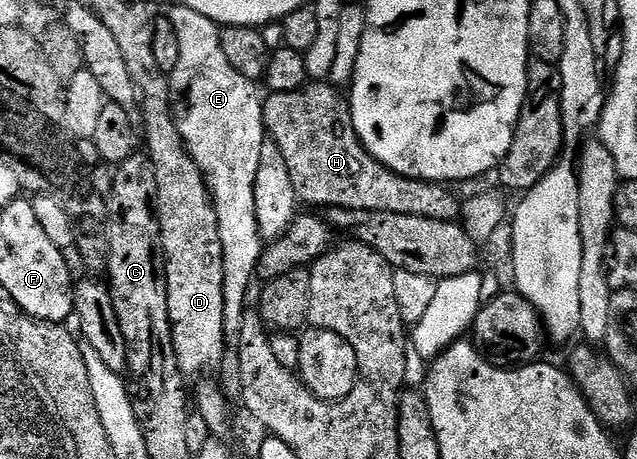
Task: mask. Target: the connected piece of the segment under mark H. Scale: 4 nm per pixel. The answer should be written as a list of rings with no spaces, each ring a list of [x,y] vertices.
[[[314,81],[312,84],[306,84],[302,90],[295,92],[279,92],[278,94],[269,94],[264,99],[265,108],[265,132],[266,135],[275,143],[279,144],[279,152],[283,152],[283,160],[287,160],[287,172],[291,172],[291,184],[295,188],[298,199],[302,203],[310,202],[313,206],[321,206],[320,208],[328,208],[338,206],[339,208],[351,208],[352,210],[366,210],[367,212],[399,212],[400,214],[410,214],[411,216],[427,216],[431,220],[443,220],[451,222],[460,219],[462,199],[459,200],[452,194],[448,185],[440,182],[420,182],[418,178],[405,178],[401,174],[396,174],[387,169],[383,164],[379,164],[379,160],[375,160],[365,151],[365,145],[359,140],[359,136],[355,132],[355,124],[353,123],[353,111],[350,103],[347,101],[340,89],[332,84],[326,84],[324,81]]]

